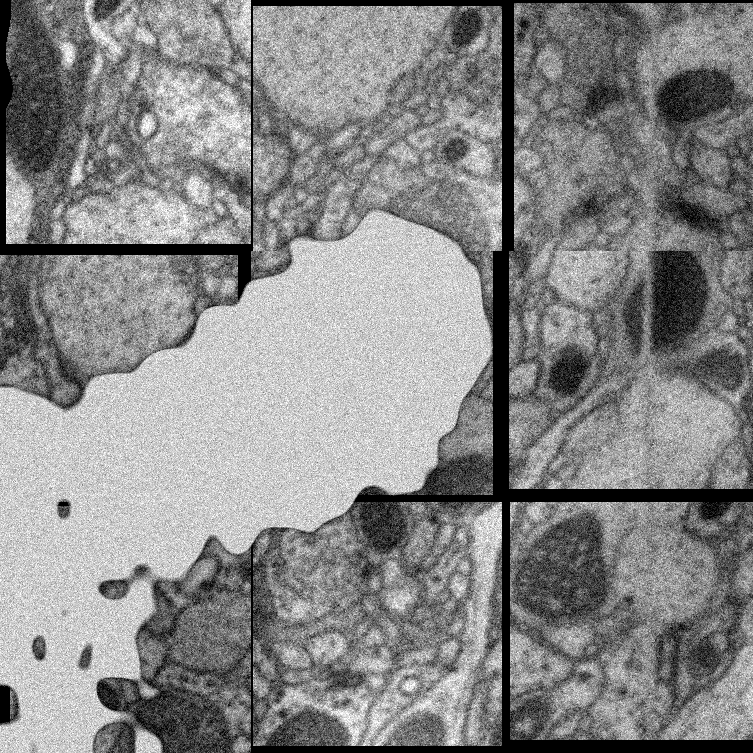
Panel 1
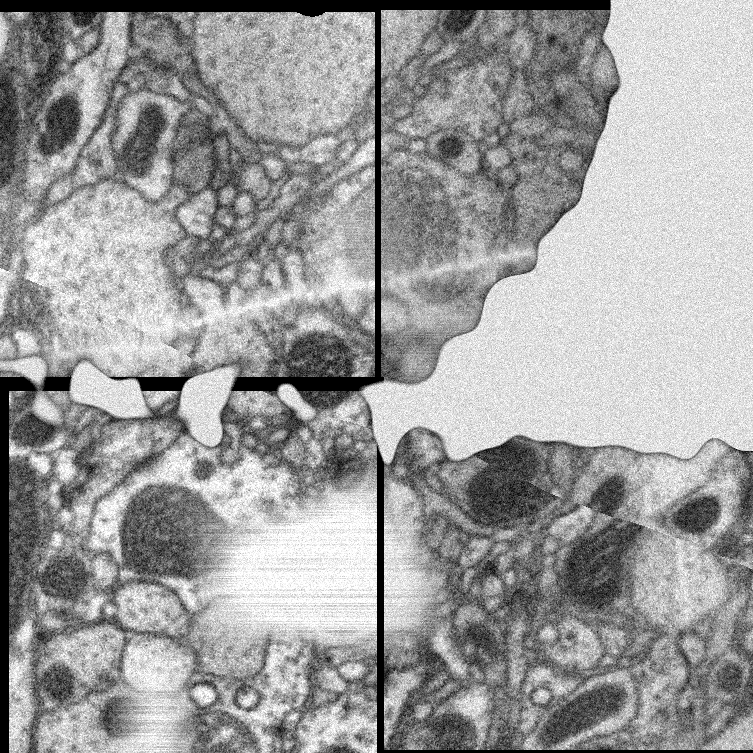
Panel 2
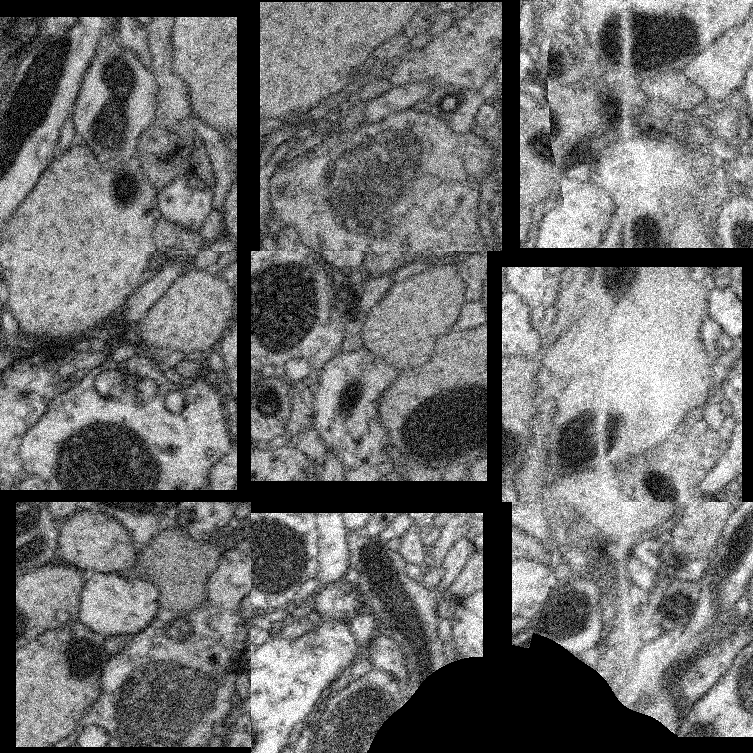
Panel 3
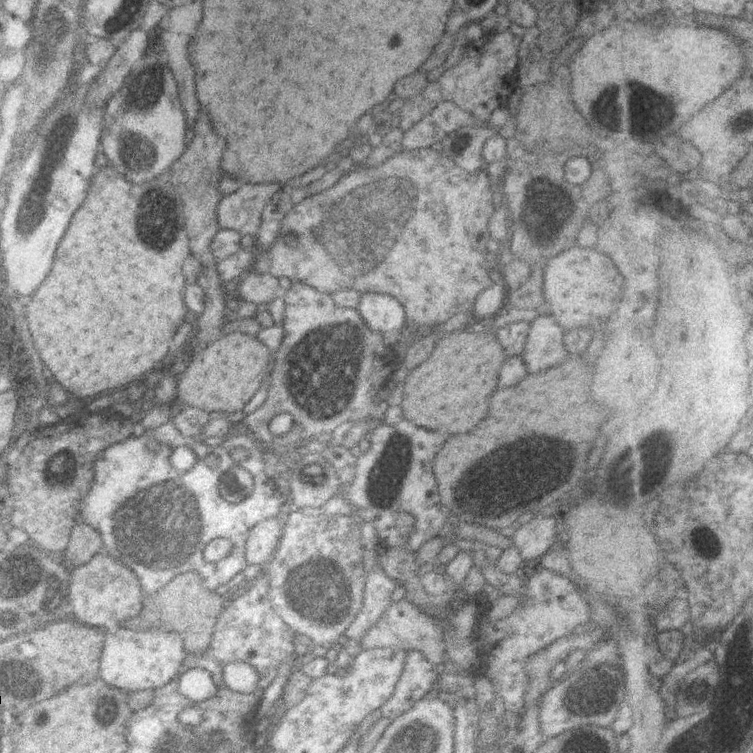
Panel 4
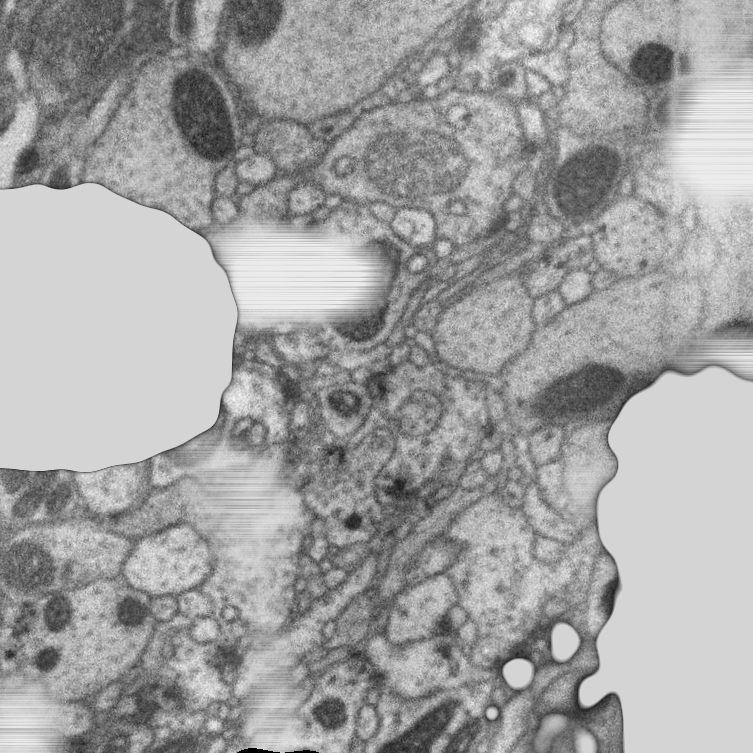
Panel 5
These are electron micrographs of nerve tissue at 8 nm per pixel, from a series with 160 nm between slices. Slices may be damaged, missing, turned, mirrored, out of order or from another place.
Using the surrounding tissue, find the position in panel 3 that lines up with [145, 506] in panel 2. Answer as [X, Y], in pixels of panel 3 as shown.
[68, 440]

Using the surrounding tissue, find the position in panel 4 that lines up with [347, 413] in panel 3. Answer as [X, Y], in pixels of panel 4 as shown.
[388, 477]

